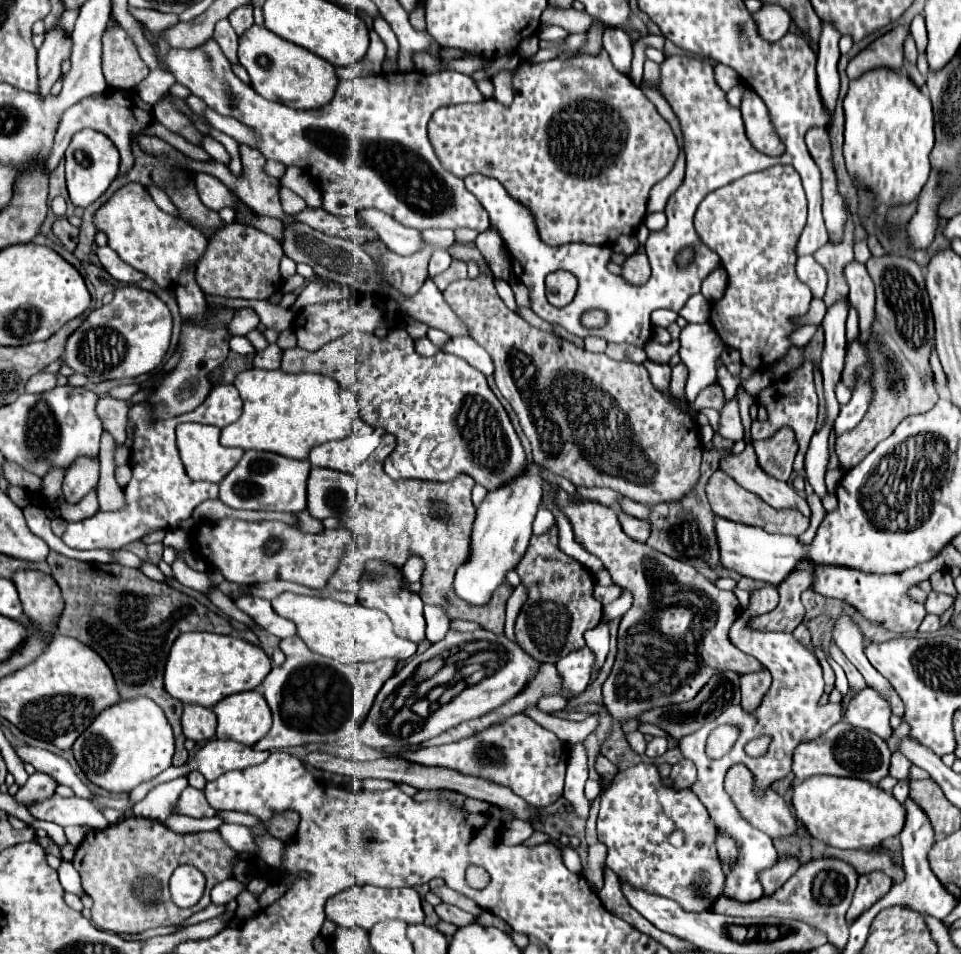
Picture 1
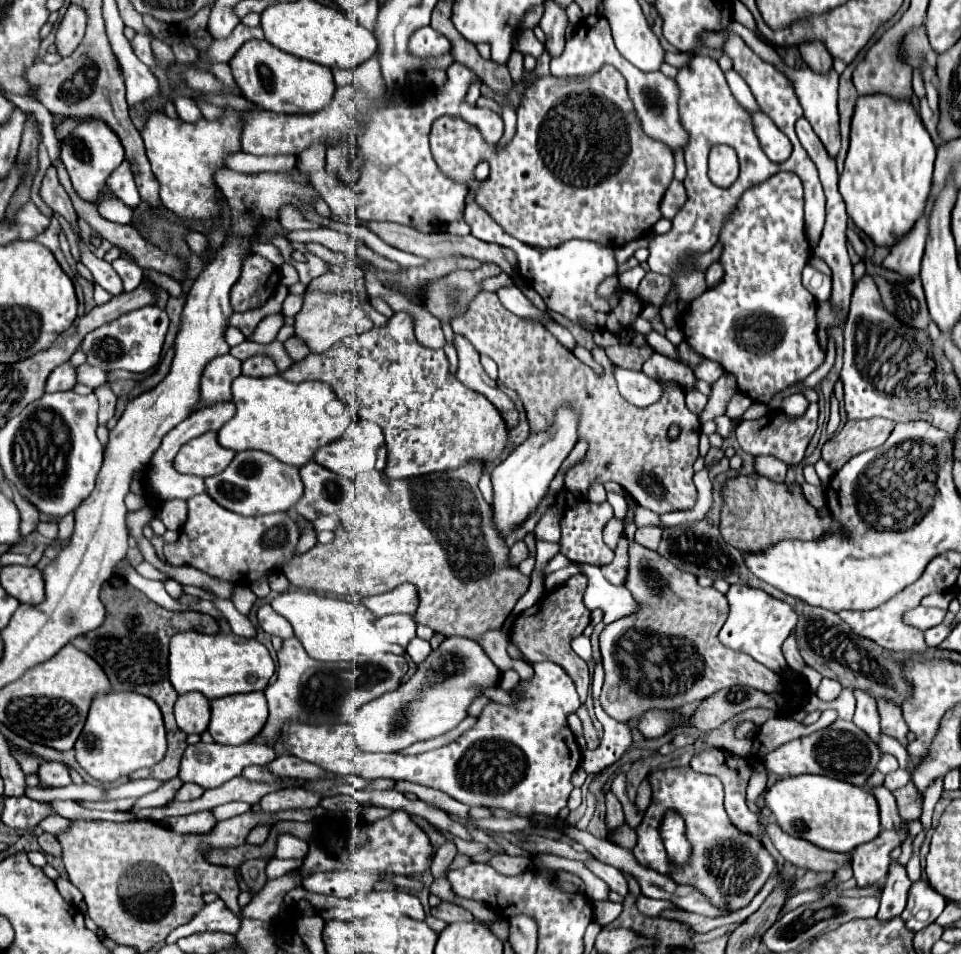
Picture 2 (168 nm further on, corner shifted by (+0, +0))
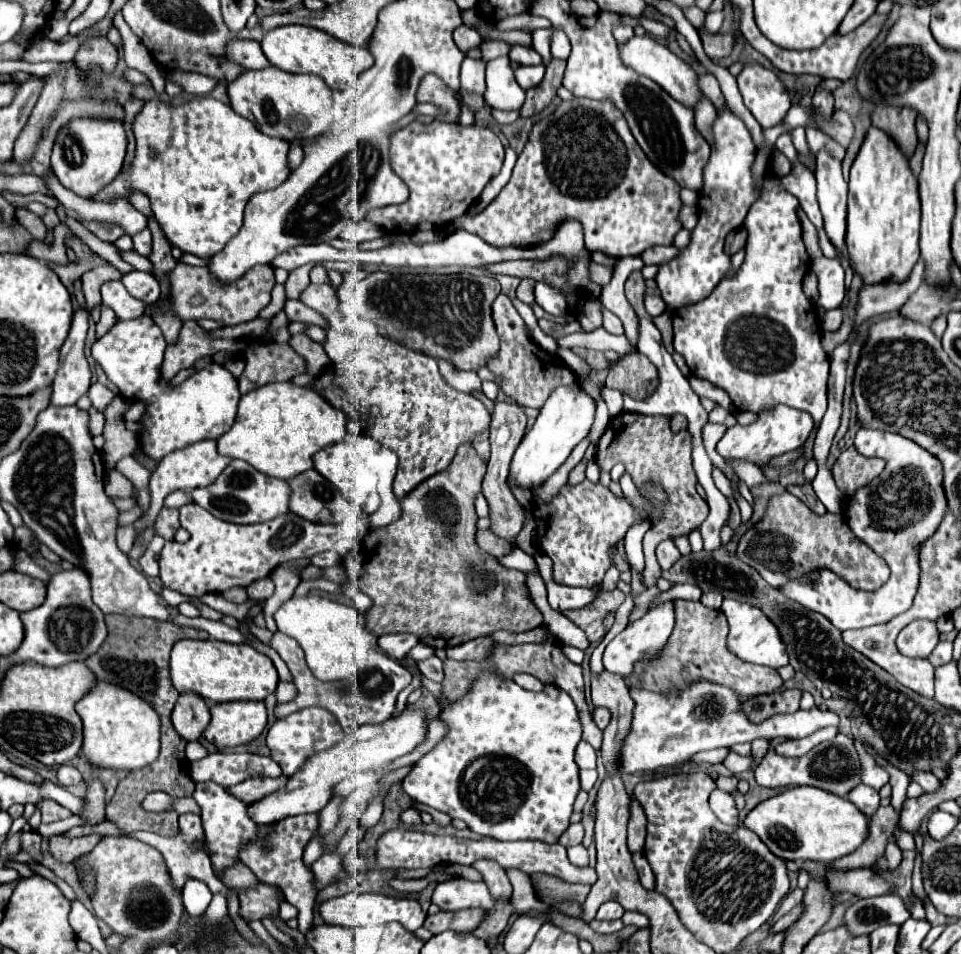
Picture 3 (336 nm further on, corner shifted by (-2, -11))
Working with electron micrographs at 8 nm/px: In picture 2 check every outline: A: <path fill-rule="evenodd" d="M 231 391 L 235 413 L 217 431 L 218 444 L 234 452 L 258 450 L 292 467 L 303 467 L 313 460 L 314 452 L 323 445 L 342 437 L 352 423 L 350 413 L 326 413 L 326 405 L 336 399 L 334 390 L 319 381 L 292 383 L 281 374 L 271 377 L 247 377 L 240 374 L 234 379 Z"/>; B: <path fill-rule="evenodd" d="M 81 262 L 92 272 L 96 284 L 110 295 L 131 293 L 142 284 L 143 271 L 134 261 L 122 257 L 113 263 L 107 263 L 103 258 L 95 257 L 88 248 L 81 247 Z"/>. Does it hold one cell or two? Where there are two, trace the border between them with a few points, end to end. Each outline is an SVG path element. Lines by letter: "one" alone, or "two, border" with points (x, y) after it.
A: one
B: two, border (111, 264), (111, 267), (119, 277), (123, 293)

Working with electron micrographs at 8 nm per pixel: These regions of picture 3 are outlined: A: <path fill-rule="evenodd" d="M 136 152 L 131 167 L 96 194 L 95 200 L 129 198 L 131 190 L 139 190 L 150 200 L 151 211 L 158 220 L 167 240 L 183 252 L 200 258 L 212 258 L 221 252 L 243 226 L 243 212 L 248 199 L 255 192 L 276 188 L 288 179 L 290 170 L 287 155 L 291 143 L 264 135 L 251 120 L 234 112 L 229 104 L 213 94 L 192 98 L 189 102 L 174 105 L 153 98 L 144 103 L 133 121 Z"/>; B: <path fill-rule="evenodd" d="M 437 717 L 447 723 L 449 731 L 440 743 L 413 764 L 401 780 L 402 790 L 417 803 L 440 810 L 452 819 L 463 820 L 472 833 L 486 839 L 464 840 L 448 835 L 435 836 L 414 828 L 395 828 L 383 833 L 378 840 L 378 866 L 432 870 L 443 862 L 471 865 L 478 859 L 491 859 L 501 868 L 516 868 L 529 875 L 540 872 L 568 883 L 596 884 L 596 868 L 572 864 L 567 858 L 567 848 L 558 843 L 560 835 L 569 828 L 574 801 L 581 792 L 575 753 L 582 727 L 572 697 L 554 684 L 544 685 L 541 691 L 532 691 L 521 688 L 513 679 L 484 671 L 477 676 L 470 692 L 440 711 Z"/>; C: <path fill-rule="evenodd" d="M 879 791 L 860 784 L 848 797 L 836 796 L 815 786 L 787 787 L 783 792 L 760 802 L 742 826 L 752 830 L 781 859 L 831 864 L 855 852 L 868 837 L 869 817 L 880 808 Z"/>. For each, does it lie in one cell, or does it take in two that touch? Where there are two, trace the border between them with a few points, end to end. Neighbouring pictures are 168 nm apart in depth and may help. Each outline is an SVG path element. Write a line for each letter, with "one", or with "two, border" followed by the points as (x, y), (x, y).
A: one
B: two, border (486, 838), (490, 837), (498, 840), (539, 839), (548, 843), (557, 843)
C: two, border (846, 797), (857, 807), (868, 817)

